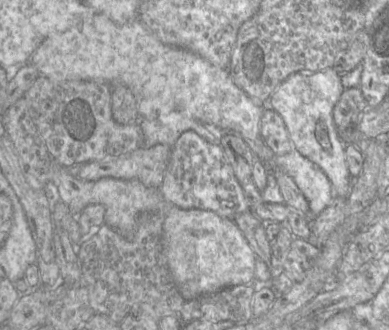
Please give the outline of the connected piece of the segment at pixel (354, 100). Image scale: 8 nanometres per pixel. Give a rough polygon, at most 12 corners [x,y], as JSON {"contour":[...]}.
{"contour":[[359,86],[347,88],[333,109],[338,129],[354,128],[368,108]]}

